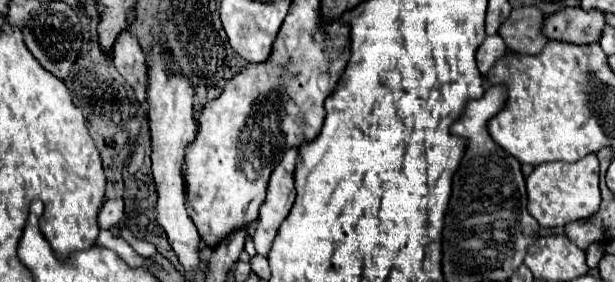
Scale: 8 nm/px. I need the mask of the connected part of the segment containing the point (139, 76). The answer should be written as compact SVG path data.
M124 29L114 43L114 65L116 71L132 85L136 99L146 101L146 61L136 37L130 29Z

